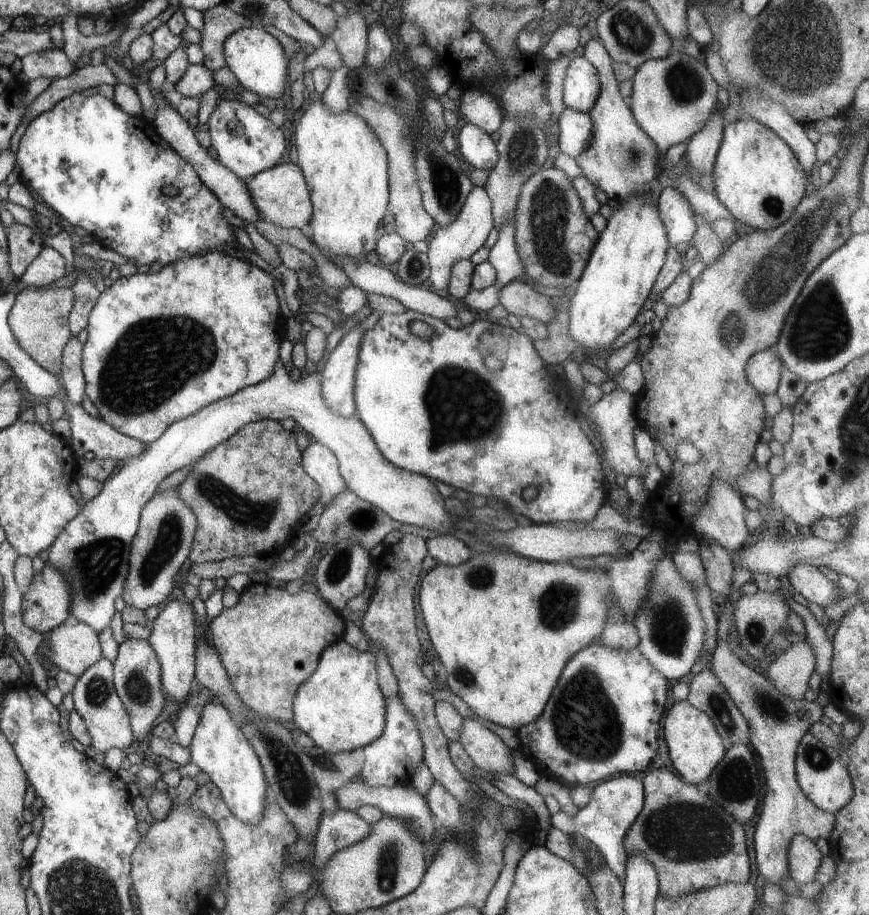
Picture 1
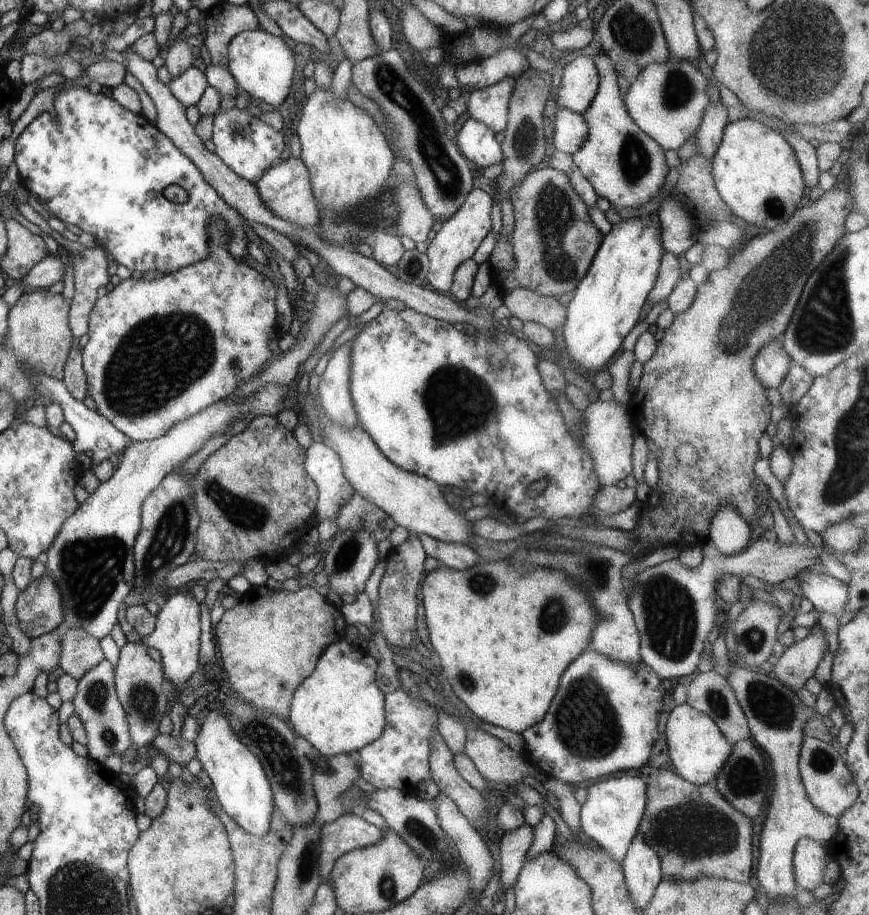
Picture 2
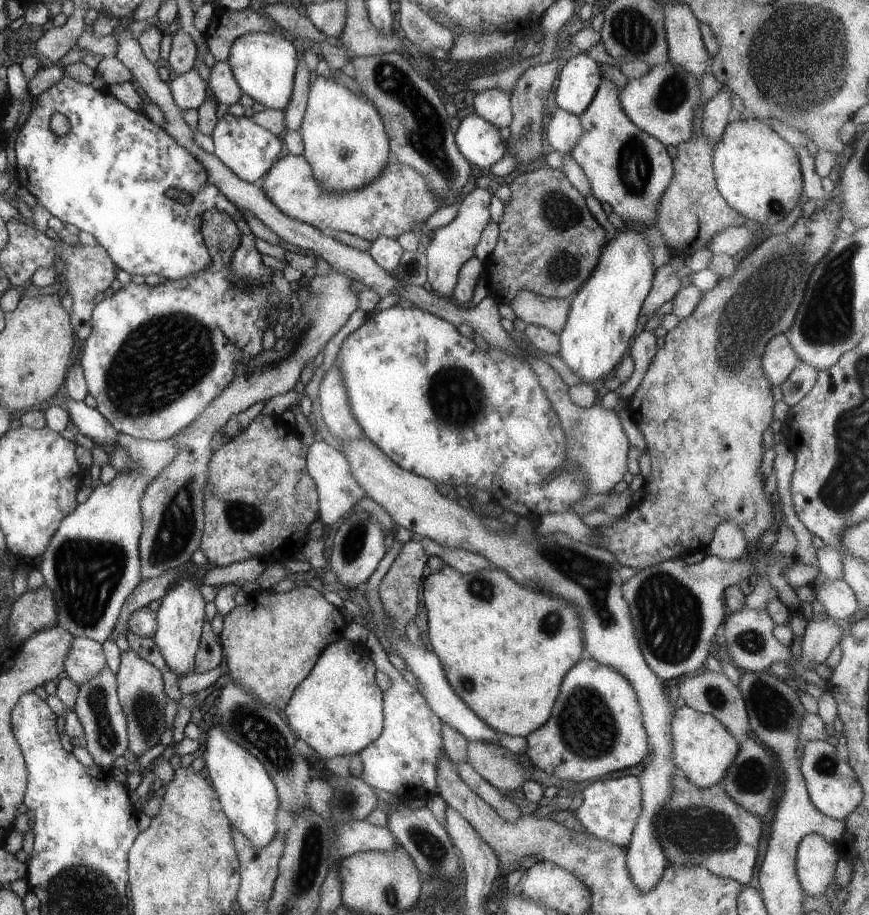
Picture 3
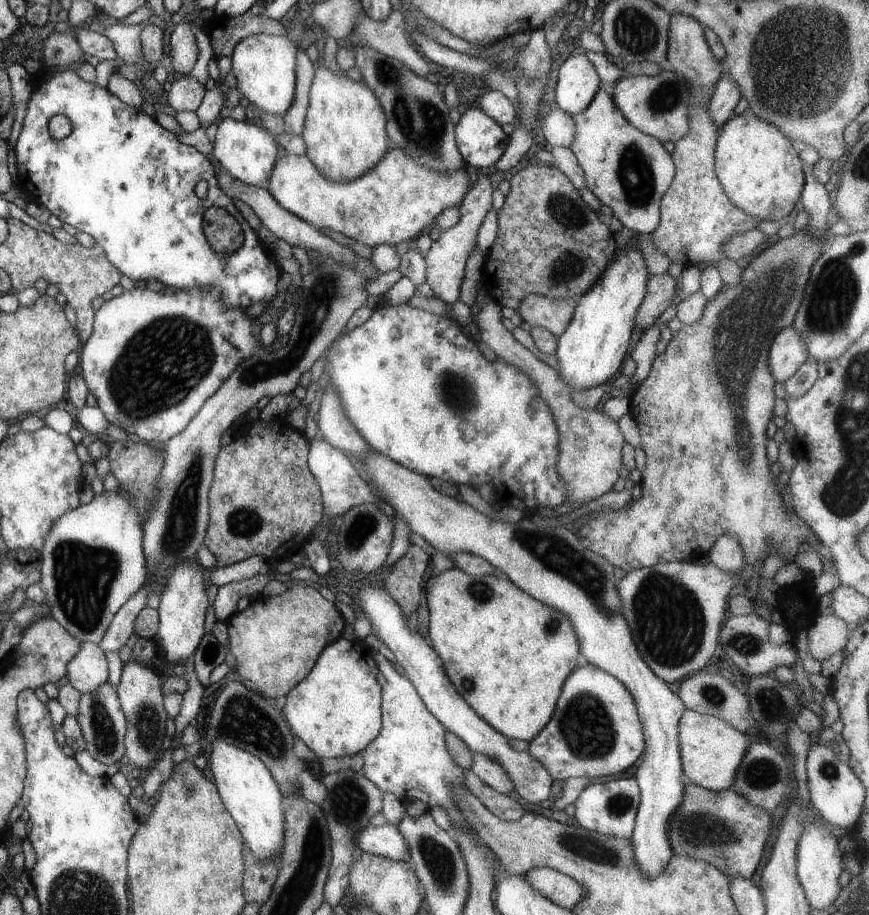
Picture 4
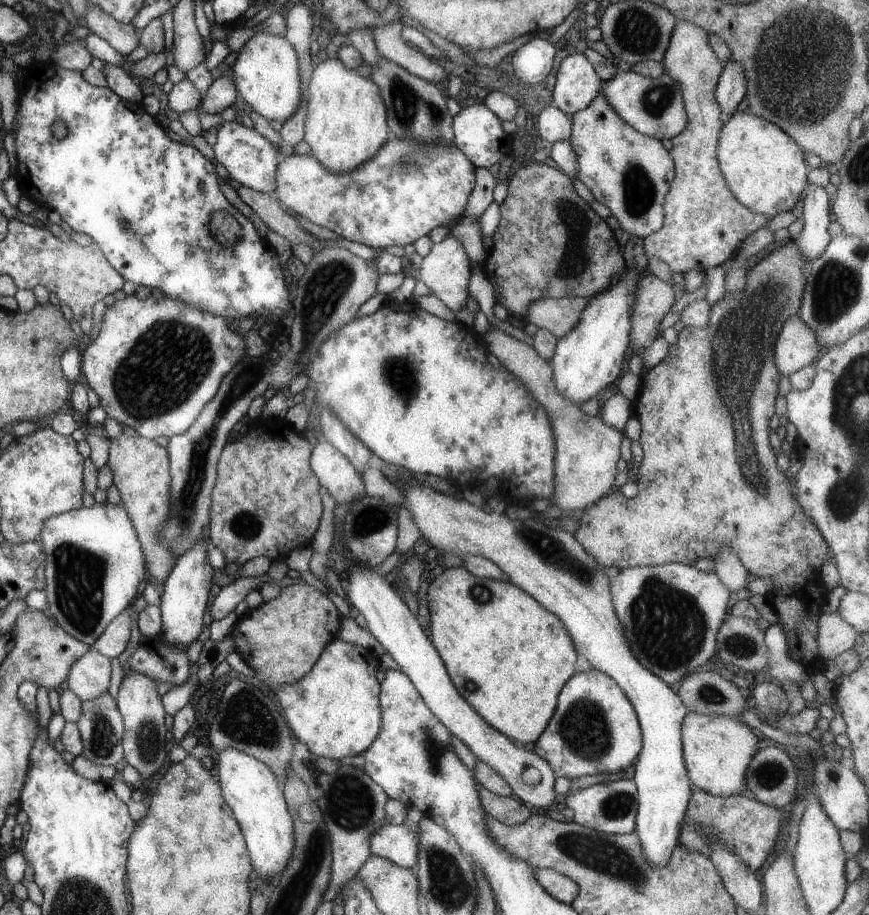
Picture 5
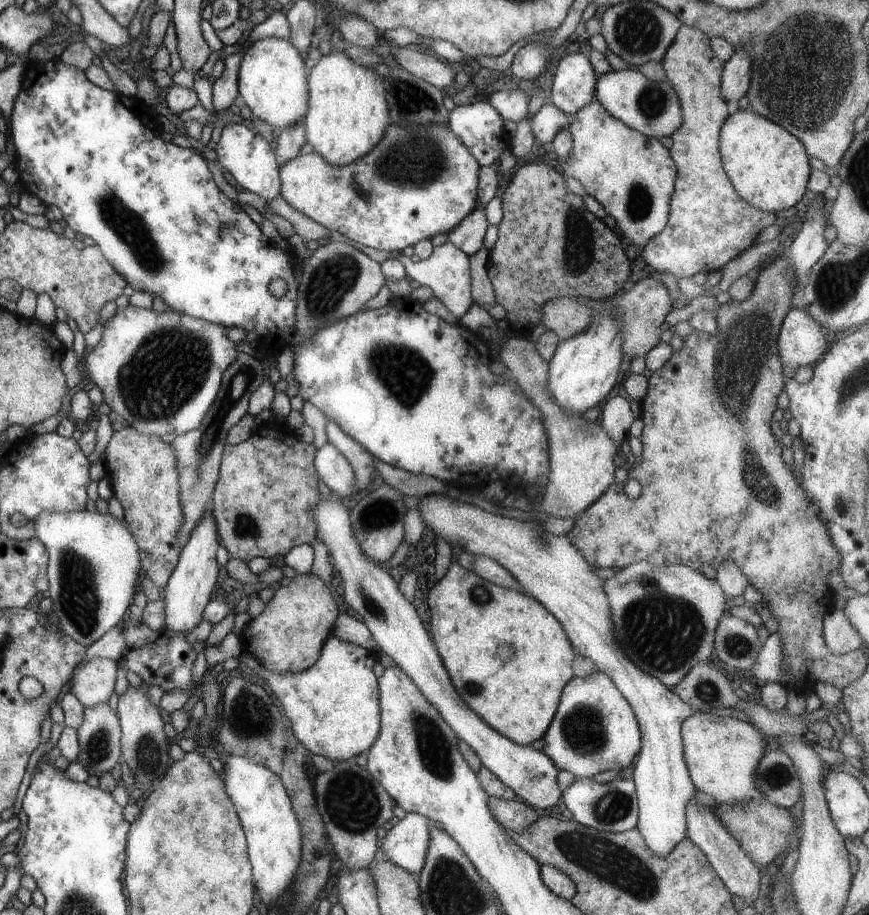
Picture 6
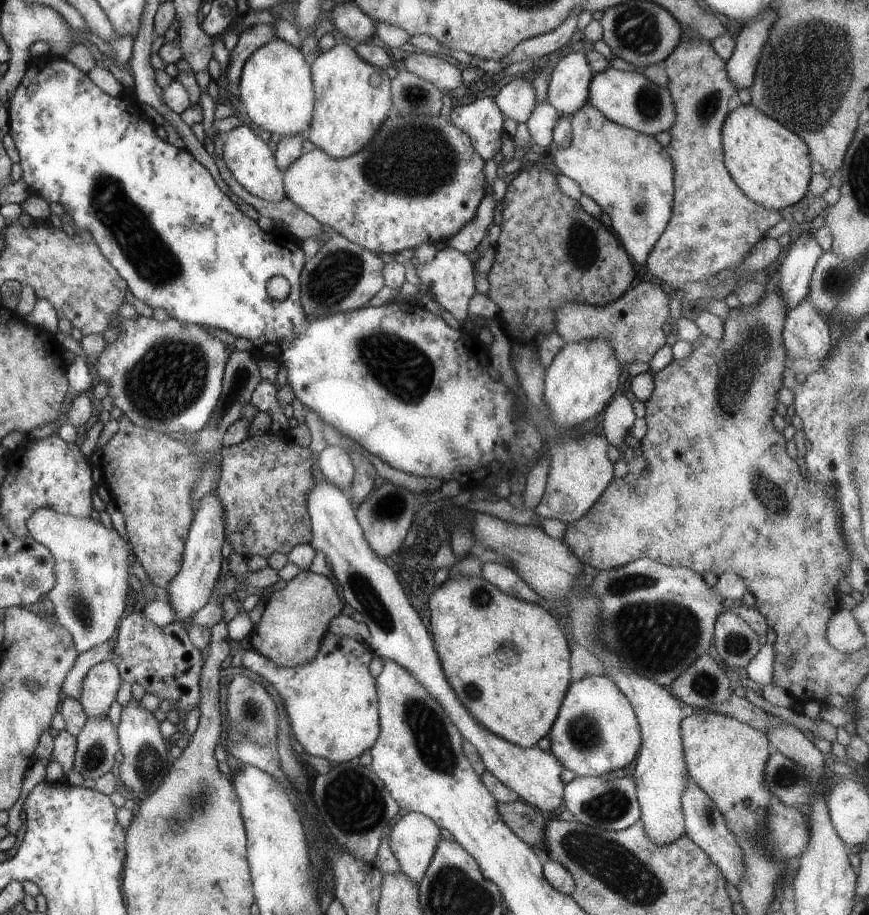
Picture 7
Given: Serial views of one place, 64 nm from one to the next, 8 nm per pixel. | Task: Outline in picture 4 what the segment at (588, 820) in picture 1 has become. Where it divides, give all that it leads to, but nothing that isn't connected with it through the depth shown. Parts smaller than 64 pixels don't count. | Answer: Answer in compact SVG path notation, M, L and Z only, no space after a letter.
M621 778L621 780L588 785L572 803L575 807L575 822L583 829L601 835L629 839L639 805L638 795L638 787L634 778Z

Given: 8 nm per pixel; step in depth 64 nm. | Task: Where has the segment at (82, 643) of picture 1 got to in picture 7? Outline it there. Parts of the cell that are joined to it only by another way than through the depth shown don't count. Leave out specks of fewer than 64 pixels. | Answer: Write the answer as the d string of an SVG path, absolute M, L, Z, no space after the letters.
M107 659L95 664L85 676L78 699L86 719L107 717L120 686L121 678L113 662Z

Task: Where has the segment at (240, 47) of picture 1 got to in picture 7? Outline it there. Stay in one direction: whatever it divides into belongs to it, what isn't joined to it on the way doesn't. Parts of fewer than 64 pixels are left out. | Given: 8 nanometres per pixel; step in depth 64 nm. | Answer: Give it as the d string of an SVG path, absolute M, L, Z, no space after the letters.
M270 39L257 48L243 64L237 82L236 94L243 104L245 114L253 124L279 137L307 134L310 130L314 110L314 89L309 64L305 63L299 48L280 39Z

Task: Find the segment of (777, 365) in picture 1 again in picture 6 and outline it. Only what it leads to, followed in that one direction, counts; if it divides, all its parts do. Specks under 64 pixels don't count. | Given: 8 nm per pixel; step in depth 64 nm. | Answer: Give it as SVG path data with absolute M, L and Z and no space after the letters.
M791 307L778 335L781 363L795 368L814 366L827 352L828 338L803 310Z

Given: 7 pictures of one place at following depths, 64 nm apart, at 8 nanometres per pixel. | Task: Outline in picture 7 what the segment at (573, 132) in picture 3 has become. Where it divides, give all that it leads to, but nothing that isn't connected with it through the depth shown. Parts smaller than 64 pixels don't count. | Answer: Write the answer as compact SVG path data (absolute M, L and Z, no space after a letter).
M545 101L534 107L533 112L524 123L532 145L543 149L551 143L553 126L558 114L559 112Z

